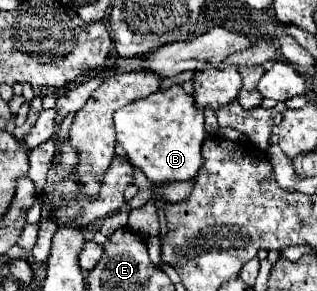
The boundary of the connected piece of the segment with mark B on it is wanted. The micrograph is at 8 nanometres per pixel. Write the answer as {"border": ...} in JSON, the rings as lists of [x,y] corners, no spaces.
{"border":[[[173,85],[117,109],[115,131],[129,163],[141,169],[151,183],[191,181],[203,165],[201,145],[207,137],[203,127],[203,111],[195,107],[193,97],[187,95],[181,85]]]}

